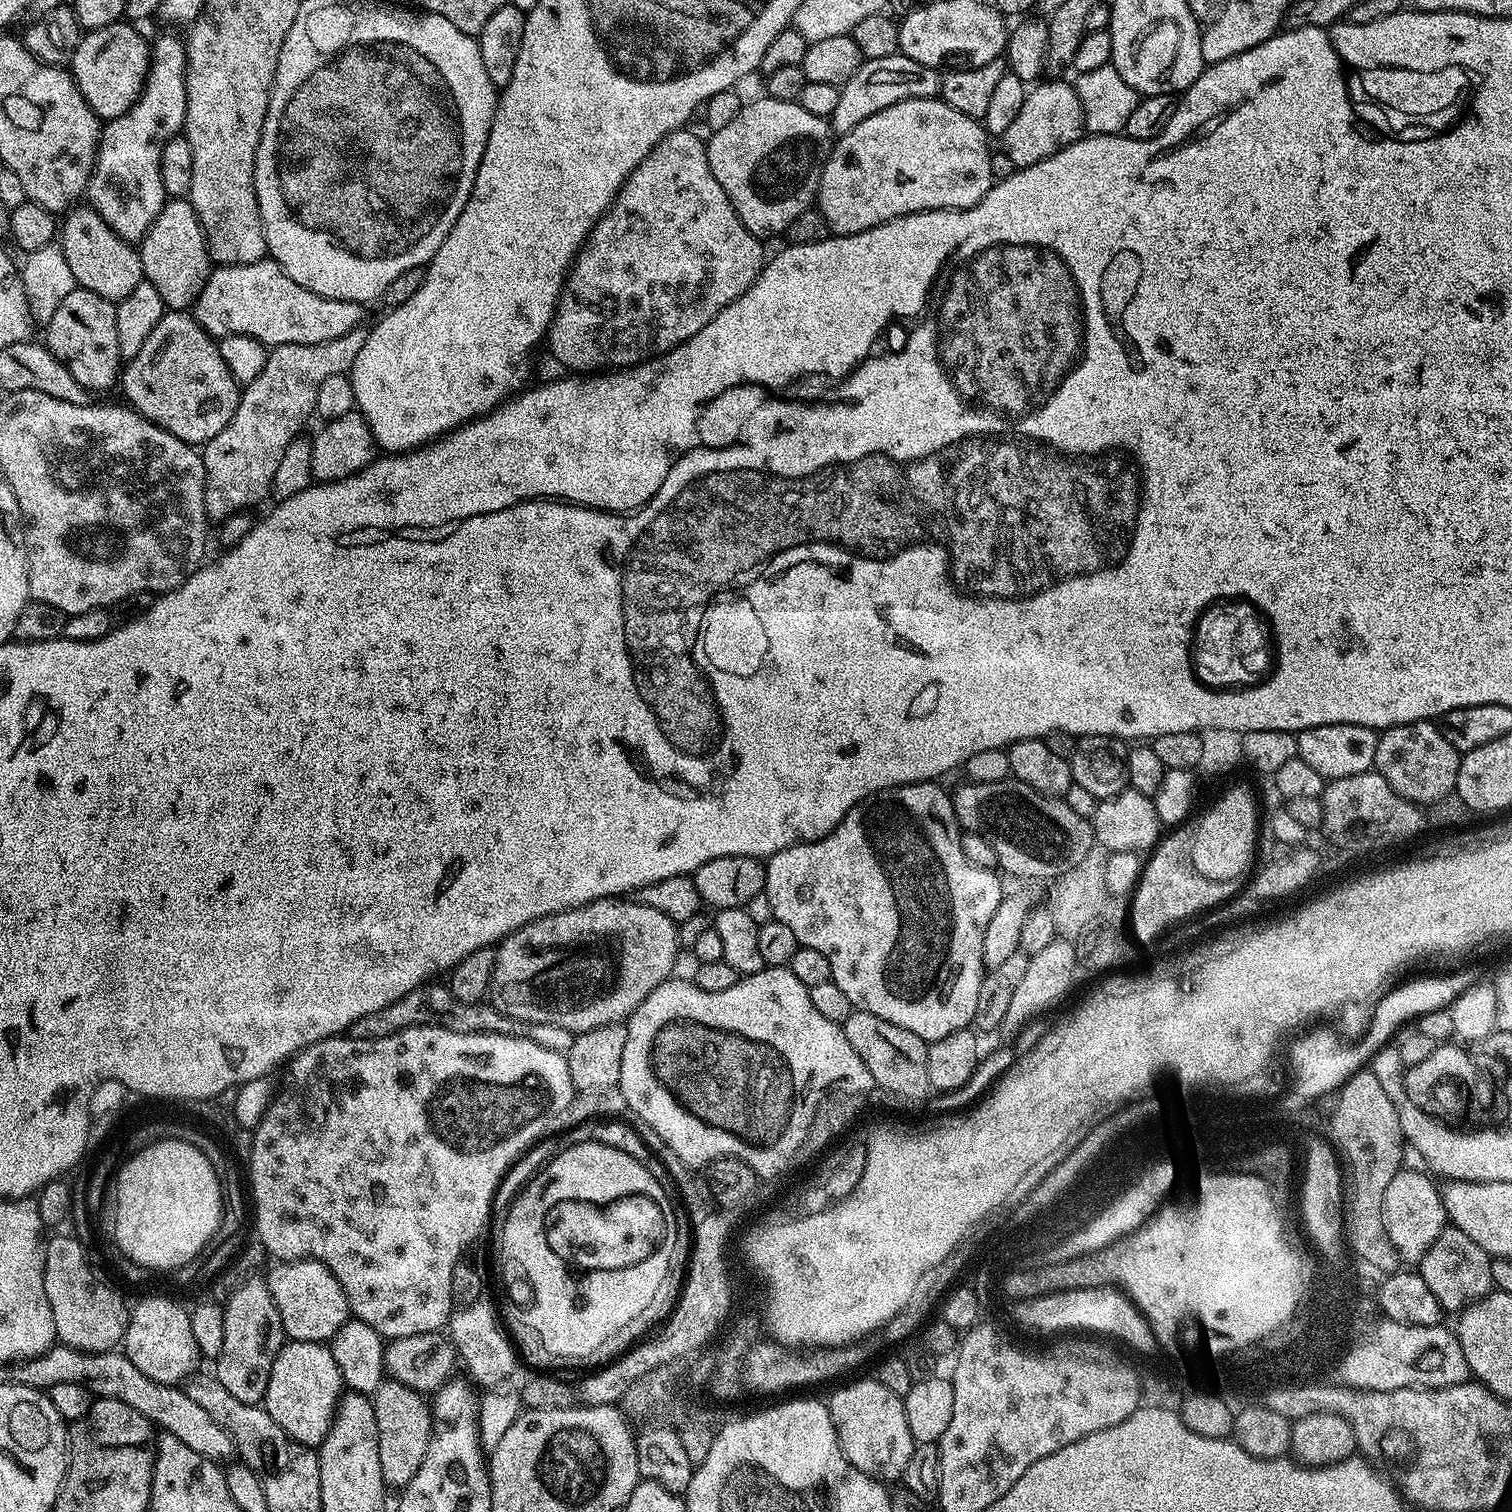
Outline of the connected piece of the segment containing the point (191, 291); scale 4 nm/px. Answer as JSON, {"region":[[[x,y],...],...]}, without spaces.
{"region":[[[184,198],[169,199],[148,233],[139,241],[138,251],[144,279],[152,283],[154,290],[158,290],[165,309],[191,309],[198,294],[202,294],[202,286],[206,286],[210,271],[208,243],[204,240],[200,219],[191,203]]]}

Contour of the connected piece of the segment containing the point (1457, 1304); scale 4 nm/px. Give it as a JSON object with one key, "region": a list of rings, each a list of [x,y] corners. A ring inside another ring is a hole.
{"region":[[[1445,1226],[1418,1263],[1418,1271],[1426,1282],[1426,1286],[1430,1286],[1434,1298],[1438,1298],[1441,1309],[1445,1313],[1459,1314],[1468,1305],[1476,1303],[1477,1300],[1493,1291],[1492,1261],[1493,1257],[1489,1256],[1486,1250],[1482,1250],[1482,1246],[1474,1242],[1474,1238],[1462,1234],[1462,1230]]]}

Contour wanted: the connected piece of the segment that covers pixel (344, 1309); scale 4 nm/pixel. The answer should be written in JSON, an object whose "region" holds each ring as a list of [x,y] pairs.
{"region":[[[289,1260],[273,1265],[266,1279],[274,1306],[278,1306],[282,1318],[285,1337],[315,1344],[331,1341],[332,1335],[350,1319],[346,1290],[335,1274],[320,1260]]]}

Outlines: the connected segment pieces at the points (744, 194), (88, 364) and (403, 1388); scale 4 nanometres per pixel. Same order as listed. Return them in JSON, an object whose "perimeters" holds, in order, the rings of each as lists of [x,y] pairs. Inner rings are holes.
{"perimeters":[[[[767,98],[756,100],[753,104],[745,103],[738,118],[734,118],[730,126],[722,126],[722,130],[712,133],[706,141],[710,170],[714,170],[718,186],[726,190],[746,230],[761,238],[772,236],[775,232],[787,233],[790,222],[794,222],[798,214],[813,207],[816,192],[820,188],[824,163],[832,153],[833,136],[829,121],[818,114],[802,110],[799,102]]],[[[79,286],[70,290],[70,294],[62,299],[58,310],[46,324],[49,348],[82,382],[89,393],[96,394],[112,383],[117,383],[122,372],[122,361],[118,350],[118,318],[116,317],[116,304],[111,300],[102,298],[90,290]]],[[[385,1378],[370,1399],[374,1418],[378,1418],[378,1462],[382,1462],[382,1478],[385,1485],[403,1489],[418,1474],[418,1466],[422,1466],[422,1458],[428,1453],[434,1419],[429,1401],[410,1386],[391,1378]]]]}

